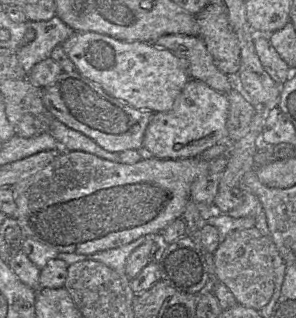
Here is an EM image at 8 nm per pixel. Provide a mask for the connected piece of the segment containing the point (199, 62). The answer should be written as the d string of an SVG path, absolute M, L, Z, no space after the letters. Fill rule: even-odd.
M169 34L161 36L152 44L184 59L188 63L191 79L202 81L225 95L236 88L235 81L217 68L206 44L199 36Z

